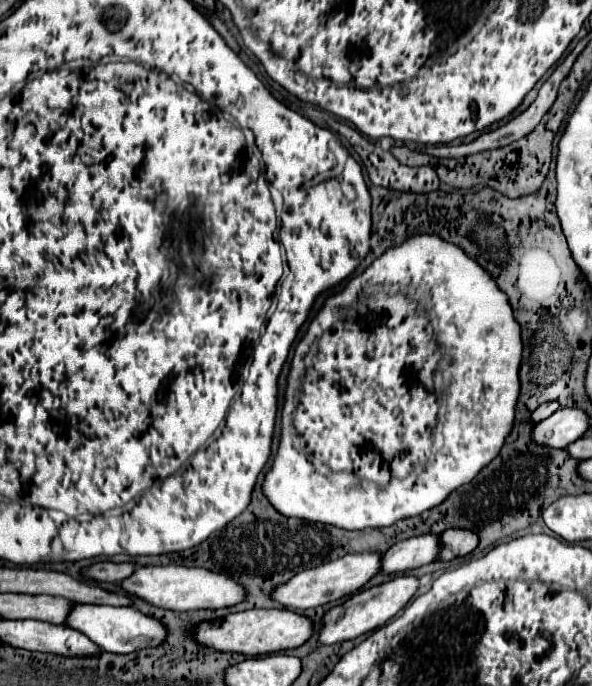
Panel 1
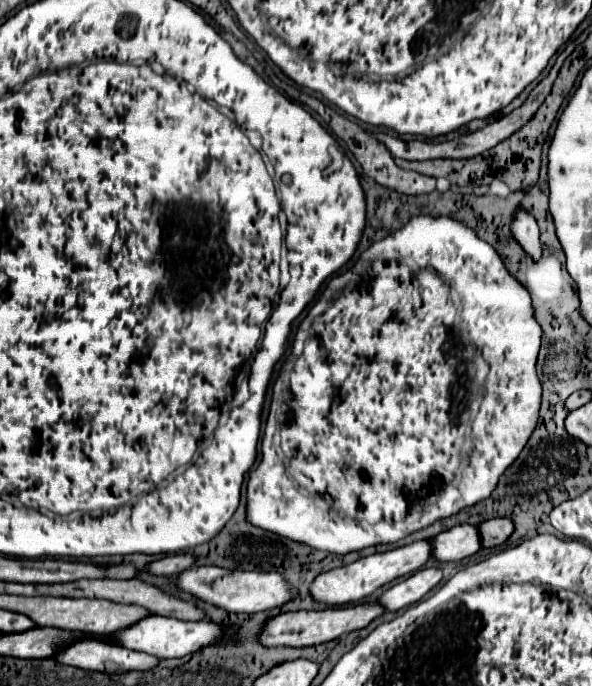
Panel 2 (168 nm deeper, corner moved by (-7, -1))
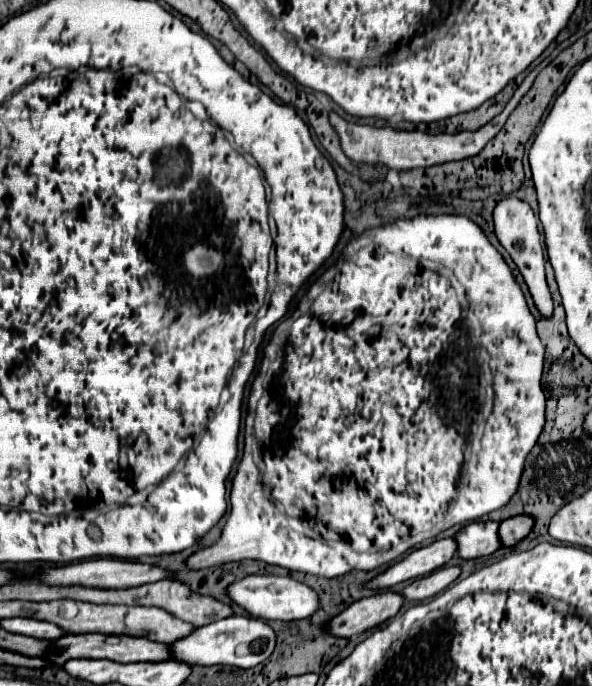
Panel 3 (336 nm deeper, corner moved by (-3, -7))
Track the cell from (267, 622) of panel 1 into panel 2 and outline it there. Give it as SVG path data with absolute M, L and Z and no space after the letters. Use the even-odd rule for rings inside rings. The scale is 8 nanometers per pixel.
M376 603L354 605L344 609L324 609L324 611L288 611L278 613L276 617L268 619L258 633L258 643L268 647L314 647L326 641L340 637L342 633L350 633L356 629L366 627L374 617L382 615L382 607Z

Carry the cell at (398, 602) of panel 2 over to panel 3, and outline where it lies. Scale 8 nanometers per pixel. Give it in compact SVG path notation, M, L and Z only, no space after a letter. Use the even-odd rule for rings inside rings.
M442 567L426 577L418 577L414 579L404 591L402 595L410 601L422 601L422 599L430 599L434 595L438 595L440 591L444 591L450 583L454 583L460 577L462 569L460 567Z

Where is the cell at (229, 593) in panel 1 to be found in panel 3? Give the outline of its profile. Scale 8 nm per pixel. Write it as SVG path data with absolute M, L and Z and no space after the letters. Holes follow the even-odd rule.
M250 575L234 585L228 587L230 597L234 599L236 605L244 607L252 617L260 617L264 621L278 619L278 621L300 621L308 619L318 611L318 593L310 589L308 585L292 579L292 577L260 577L260 575Z

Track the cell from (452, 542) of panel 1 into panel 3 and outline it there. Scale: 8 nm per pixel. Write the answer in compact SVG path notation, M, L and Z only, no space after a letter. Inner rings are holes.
M516 515L516 517L510 517L510 519L502 521L502 525L500 525L502 543L506 547L516 545L524 537L528 537L528 533L532 531L532 525L534 525L534 519L528 517L528 515Z

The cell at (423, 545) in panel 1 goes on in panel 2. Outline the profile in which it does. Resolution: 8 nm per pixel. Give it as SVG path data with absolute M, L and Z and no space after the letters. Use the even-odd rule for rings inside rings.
M456 525L428 539L432 547L432 559L448 563L462 561L464 557L474 555L480 549L480 537L476 531L476 525Z

